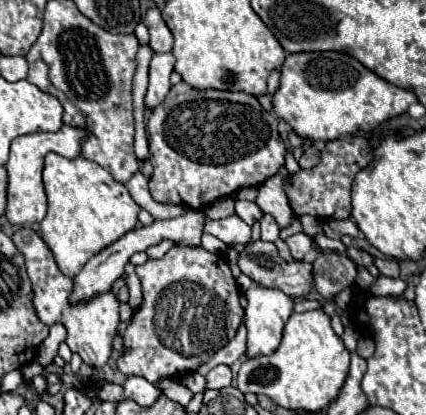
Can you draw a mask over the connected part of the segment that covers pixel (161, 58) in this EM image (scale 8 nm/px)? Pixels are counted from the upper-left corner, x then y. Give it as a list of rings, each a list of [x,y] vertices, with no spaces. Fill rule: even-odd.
[[[154,53],[150,61],[150,85],[146,93],[146,107],[156,107],[164,101],[170,91],[170,73],[174,71],[174,55],[172,53]]]

